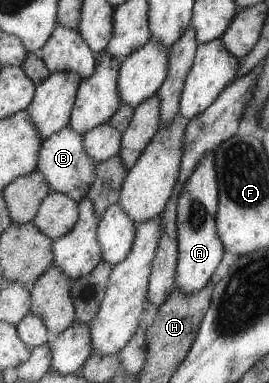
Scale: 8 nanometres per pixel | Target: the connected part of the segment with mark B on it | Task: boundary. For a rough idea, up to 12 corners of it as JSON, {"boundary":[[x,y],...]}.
{"boundary":[[84,136],[43,140],[38,169],[52,192],[78,202],[99,174]]}

